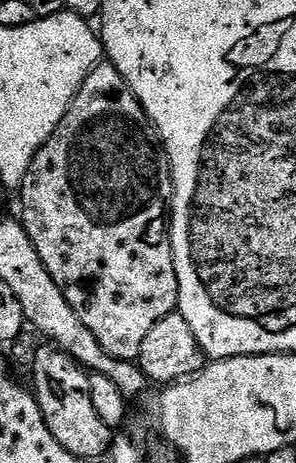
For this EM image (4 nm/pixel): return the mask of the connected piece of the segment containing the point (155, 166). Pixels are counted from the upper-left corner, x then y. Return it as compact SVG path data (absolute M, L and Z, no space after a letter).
M101 61L85 77L61 125L33 157L31 171L18 195L23 202L21 222L25 233L29 233L33 249L37 249L45 269L49 269L49 277L65 293L65 301L73 305L107 355L138 360L141 344L153 325L176 314L179 305L171 237L167 233L159 235L169 215L175 186L167 148L141 101L110 61Z

